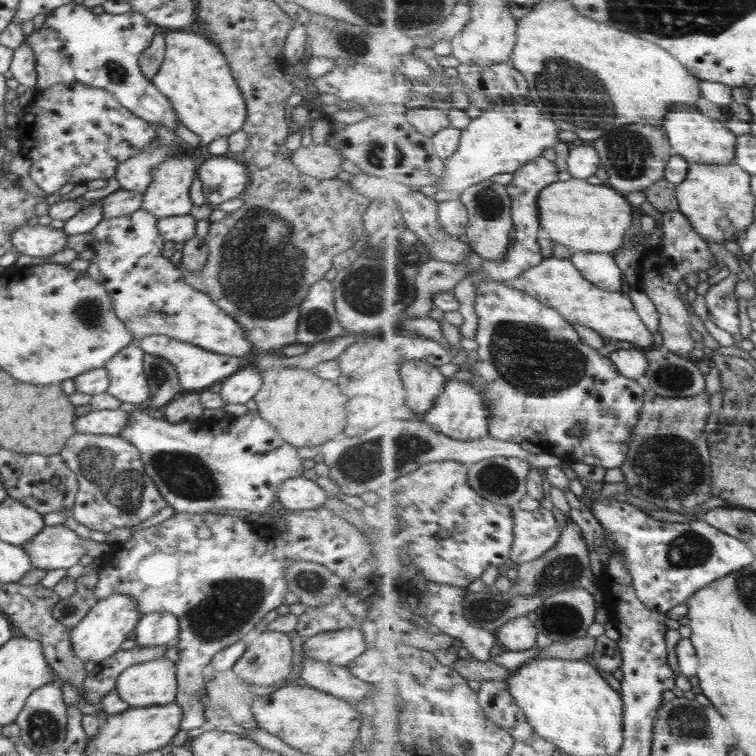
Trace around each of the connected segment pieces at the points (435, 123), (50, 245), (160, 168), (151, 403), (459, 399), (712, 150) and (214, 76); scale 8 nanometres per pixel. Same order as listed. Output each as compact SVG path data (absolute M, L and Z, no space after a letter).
M434 105L404 110L409 122L422 134L434 137L452 127L449 110Z
M36 224L36 226L22 226L10 234L10 241L15 247L14 251L26 257L47 260L68 248L68 237L62 229Z
M184 153L175 154L152 169L152 181L142 195L141 208L157 219L190 214L190 187L198 166Z
M145 354L143 367L151 395L150 399L143 403L146 407L162 410L175 397L185 392L179 383L176 367L164 357Z
M450 378L446 390L438 398L436 407L422 419L434 430L456 438L456 440L478 440L490 436L490 419L486 402L479 390L470 383Z
M678 103L665 117L664 128L667 131L674 154L686 158L690 164L735 164L738 134L726 127L726 119L714 120L688 103Z
M175 30L164 38L164 60L151 81L172 103L179 121L191 133L200 136L201 147L208 147L214 140L243 130L246 103L216 44L192 30Z

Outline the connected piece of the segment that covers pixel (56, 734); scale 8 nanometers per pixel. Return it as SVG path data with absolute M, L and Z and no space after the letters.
M51 683L36 688L26 698L24 708L20 710L20 714L14 720L20 731L18 738L37 755L59 749L66 741L67 736L68 713L66 712L68 712L68 709L66 709L66 703L62 699L60 686Z

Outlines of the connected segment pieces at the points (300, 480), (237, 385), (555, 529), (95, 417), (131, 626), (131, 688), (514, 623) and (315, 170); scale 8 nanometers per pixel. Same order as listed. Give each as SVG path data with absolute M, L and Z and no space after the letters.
M298 476L284 479L276 492L276 498L284 508L290 510L310 510L324 507L329 494L316 481Z
M253 365L236 370L232 376L222 380L222 390L219 392L221 400L227 404L251 405L253 397L262 386L262 374Z
M542 506L535 511L526 511L514 507L513 514L514 520L516 520L516 539L511 558L516 563L532 562L544 556L548 551L552 551L561 541L563 528L558 525L558 520L556 520L552 510Z
M94 410L74 420L74 427L78 433L99 435L120 434L130 424L130 413L121 410Z
M112 594L100 600L91 608L89 614L71 630L71 642L74 655L83 662L102 662L110 658L120 649L122 643L127 640L128 635L134 633L143 613L139 612L137 600L132 596L124 594Z
M166 657L126 668L115 682L118 696L131 707L153 707L174 702L177 667Z
M533 616L515 618L498 632L498 644L507 651L530 650L538 647L538 633Z
M312 144L291 152L293 164L310 178L320 181L338 179L342 172L343 157L327 144Z

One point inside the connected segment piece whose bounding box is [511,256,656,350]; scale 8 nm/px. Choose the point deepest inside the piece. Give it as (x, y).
(557, 282)

